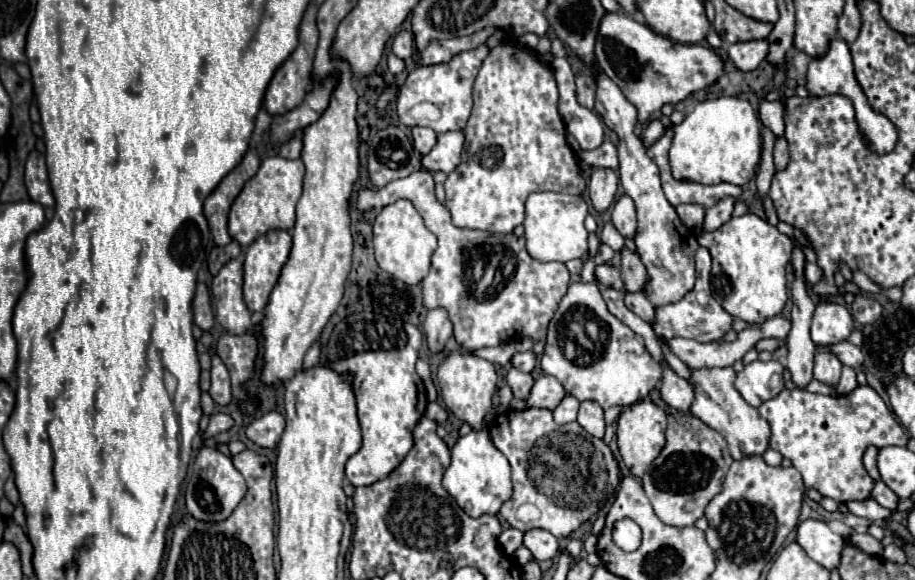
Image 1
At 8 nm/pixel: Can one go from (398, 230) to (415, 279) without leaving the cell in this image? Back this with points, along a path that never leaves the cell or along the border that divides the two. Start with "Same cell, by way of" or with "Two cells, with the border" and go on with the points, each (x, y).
Same cell, by way of (406, 263)

